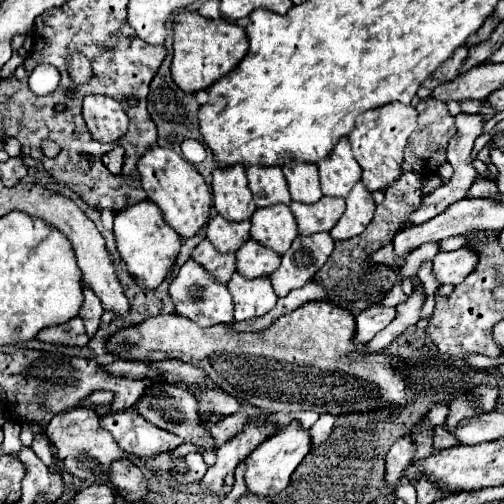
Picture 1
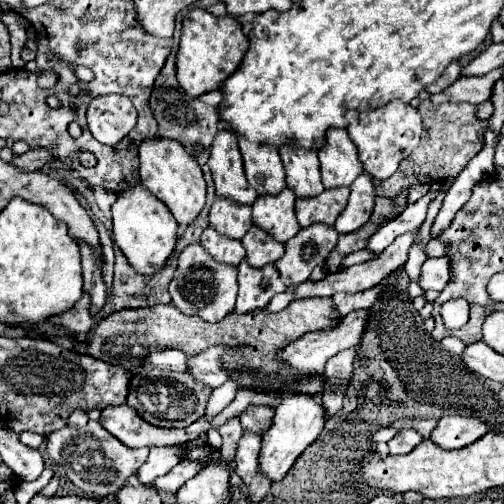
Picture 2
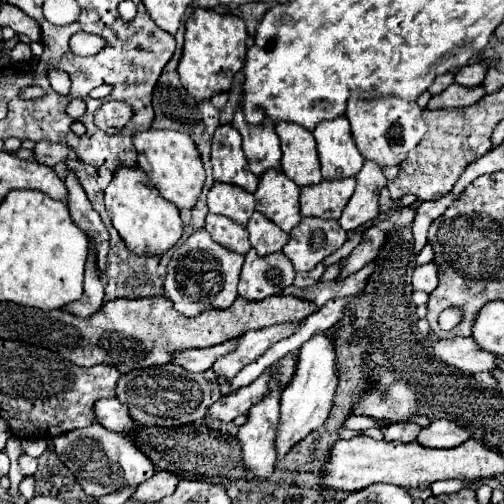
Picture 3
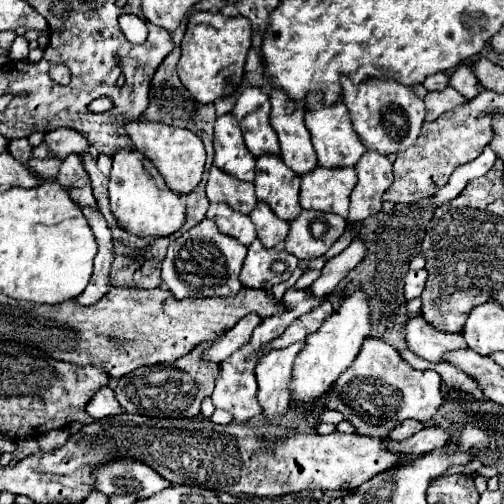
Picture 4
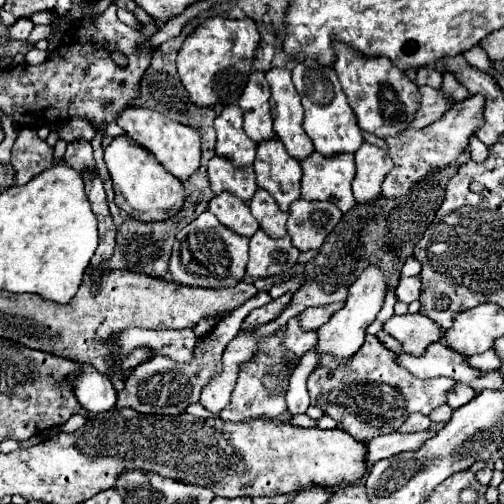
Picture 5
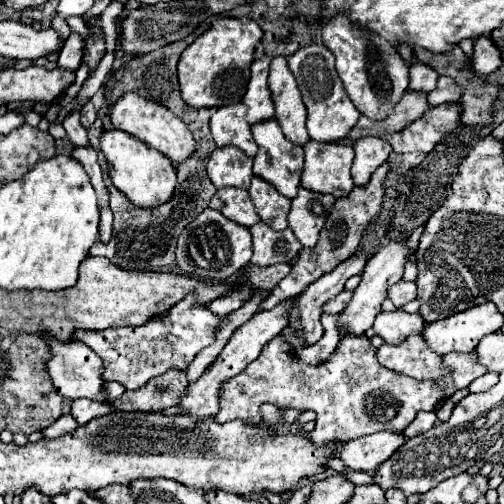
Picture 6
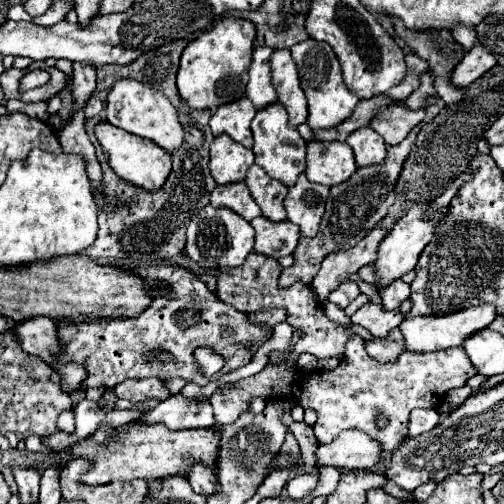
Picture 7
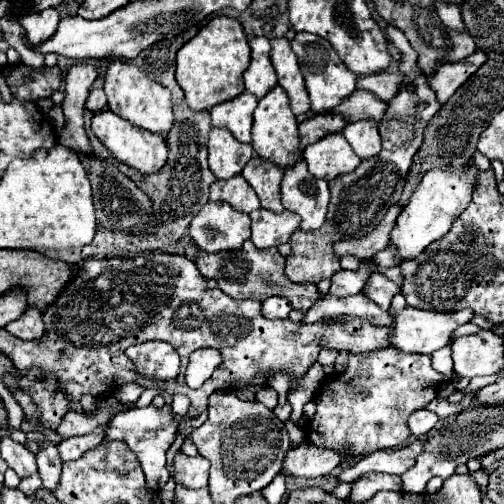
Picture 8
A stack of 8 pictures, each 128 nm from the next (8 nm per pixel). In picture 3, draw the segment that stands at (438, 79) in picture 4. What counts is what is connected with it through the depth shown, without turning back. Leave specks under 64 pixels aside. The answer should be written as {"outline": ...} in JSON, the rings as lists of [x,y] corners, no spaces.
{"outline":[[[452,72],[442,74],[442,76],[438,76],[438,78],[434,80],[434,84],[428,88],[428,92],[430,92],[430,94],[440,94],[440,92],[444,92],[452,82],[454,82],[454,74],[452,74]]]}

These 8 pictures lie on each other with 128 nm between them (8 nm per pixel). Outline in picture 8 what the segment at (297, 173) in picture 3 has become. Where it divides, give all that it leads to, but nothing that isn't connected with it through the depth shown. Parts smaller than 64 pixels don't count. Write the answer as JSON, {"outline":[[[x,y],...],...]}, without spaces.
{"outline":[[[284,38],[272,40],[272,50],[270,50],[270,60],[272,66],[278,74],[278,84],[284,88],[284,92],[290,98],[290,108],[296,116],[306,114],[310,110],[308,104],[308,92],[304,88],[304,78],[298,68],[296,54],[290,48],[290,42]]]}

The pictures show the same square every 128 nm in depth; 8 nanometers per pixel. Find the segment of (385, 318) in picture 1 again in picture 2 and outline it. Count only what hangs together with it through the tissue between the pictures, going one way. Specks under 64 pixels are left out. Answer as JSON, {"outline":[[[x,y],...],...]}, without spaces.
{"outline":[[[358,310],[358,312],[350,312],[348,316],[344,316],[338,326],[330,328],[330,330],[320,330],[320,332],[310,332],[310,334],[304,334],[300,340],[288,344],[284,348],[284,352],[280,352],[280,360],[288,362],[290,366],[298,368],[302,374],[308,374],[308,372],[324,372],[324,366],[328,362],[328,358],[332,358],[334,354],[338,354],[340,350],[346,350],[346,348],[352,348],[352,346],[358,346],[360,344],[360,338],[364,334],[364,328],[368,326],[368,316],[370,316],[370,310]]]}

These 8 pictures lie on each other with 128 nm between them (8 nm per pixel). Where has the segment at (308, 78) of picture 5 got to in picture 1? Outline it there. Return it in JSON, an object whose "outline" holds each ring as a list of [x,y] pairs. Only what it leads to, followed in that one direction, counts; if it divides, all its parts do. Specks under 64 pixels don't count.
{"outline":[[[340,138],[328,160],[318,162],[318,172],[324,196],[346,198],[352,186],[360,180],[362,168],[354,160],[348,140]]]}

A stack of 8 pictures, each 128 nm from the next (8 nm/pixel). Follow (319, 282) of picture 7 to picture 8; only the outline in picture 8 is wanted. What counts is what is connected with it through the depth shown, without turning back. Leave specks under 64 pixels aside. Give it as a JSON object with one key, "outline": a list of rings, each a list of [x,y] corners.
{"outline":[[[392,206],[388,208],[384,220],[376,226],[374,232],[366,234],[364,238],[358,238],[358,240],[342,240],[342,242],[336,242],[334,244],[334,252],[336,252],[336,258],[344,258],[348,254],[352,254],[354,258],[358,260],[368,260],[368,258],[374,258],[376,252],[384,250],[388,246],[388,240],[390,240],[390,230],[394,228],[396,224],[396,218],[400,214],[400,206]]]}

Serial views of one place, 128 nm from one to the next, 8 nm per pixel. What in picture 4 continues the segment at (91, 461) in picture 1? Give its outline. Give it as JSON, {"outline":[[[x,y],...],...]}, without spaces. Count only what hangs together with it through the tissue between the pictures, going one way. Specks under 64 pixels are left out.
{"outline":[[[110,460],[108,464],[94,468],[92,476],[94,490],[106,496],[136,494],[138,498],[150,498],[170,486],[168,480],[136,460]]]}

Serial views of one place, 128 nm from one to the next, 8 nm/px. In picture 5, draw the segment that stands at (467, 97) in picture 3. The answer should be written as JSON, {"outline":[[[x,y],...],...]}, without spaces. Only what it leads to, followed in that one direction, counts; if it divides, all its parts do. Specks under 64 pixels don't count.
{"outline":[[[420,86],[420,110],[416,114],[416,120],[412,122],[410,128],[424,128],[434,124],[444,116],[448,106],[454,106],[452,100],[442,90],[430,88],[430,86]]]}

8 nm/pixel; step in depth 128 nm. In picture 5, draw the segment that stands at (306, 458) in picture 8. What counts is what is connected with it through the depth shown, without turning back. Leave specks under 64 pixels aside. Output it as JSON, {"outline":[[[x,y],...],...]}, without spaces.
{"outline":[[[424,430],[424,432],[416,432],[416,434],[400,434],[400,432],[392,432],[386,436],[376,436],[368,442],[368,462],[374,464],[378,460],[396,456],[400,452],[414,452],[416,448],[422,448],[424,440],[432,438],[436,432],[434,430]]]}

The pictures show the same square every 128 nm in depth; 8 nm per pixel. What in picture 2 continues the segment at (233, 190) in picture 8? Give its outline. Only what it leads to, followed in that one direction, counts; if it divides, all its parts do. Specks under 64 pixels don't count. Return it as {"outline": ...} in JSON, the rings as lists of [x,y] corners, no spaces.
{"outline":[[[206,228],[206,230],[202,232],[200,244],[204,246],[204,250],[206,250],[214,260],[220,260],[220,264],[238,266],[238,264],[244,260],[242,242],[232,240],[232,238],[224,238],[224,236],[216,234],[212,228]]]}

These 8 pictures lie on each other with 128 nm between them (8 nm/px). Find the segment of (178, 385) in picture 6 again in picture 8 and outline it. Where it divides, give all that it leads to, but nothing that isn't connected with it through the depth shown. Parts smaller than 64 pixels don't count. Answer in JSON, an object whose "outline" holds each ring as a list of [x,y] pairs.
{"outline":[[[122,384],[118,390],[116,390],[116,396],[122,404],[132,404],[140,398],[140,394],[144,392],[144,388],[140,384]]]}

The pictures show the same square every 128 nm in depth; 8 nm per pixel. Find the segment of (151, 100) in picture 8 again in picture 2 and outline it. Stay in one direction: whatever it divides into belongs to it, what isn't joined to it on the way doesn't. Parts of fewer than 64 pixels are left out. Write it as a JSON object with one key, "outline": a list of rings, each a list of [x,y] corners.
{"outline":[[[156,138],[144,140],[138,146],[138,158],[140,158],[138,174],[142,186],[148,188],[158,200],[162,200],[168,206],[178,224],[188,226],[192,220],[196,220],[196,216],[202,212],[206,204],[206,182],[194,156],[190,156],[188,150],[176,140]]]}

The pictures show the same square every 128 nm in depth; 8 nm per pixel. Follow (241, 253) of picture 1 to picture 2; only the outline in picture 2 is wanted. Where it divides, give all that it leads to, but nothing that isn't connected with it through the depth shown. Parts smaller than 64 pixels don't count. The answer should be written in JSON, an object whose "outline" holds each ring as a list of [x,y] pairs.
{"outline":[[[252,226],[248,234],[242,238],[242,246],[246,248],[246,262],[252,268],[262,268],[266,264],[274,264],[284,254],[284,244],[276,242],[270,234]]]}

